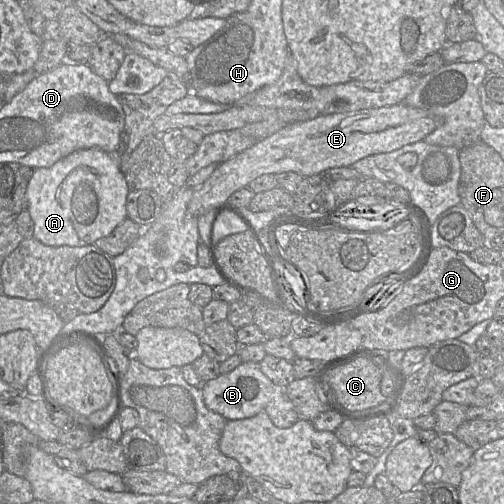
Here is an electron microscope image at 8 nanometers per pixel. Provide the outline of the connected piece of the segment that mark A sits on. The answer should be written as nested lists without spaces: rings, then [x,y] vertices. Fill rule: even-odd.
[[[98,148],[77,150],[47,168],[36,168],[26,189],[27,207],[34,223],[33,238],[47,246],[81,247],[108,236],[124,219],[129,187],[110,155]]]

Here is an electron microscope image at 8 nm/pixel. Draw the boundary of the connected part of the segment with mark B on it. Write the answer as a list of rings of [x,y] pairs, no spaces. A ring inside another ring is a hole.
[[[242,362],[231,372],[201,385],[205,405],[227,421],[251,418],[265,411],[276,427],[289,428],[298,421],[298,415],[284,388],[272,382],[255,362]]]

